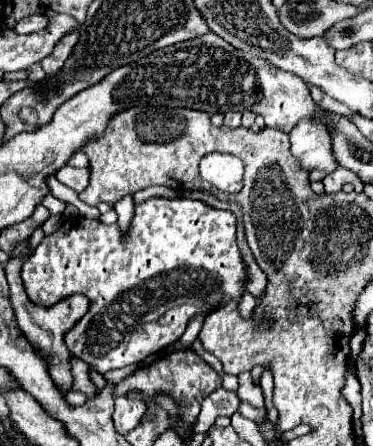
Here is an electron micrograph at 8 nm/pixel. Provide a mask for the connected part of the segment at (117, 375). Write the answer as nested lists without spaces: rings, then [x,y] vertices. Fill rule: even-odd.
[[[129,365],[127,367],[123,367],[120,369],[114,369],[111,371],[108,371],[104,374],[104,378],[107,382],[111,382],[114,385],[117,385],[120,383],[125,377],[132,374],[134,371],[139,368],[137,365]]]

